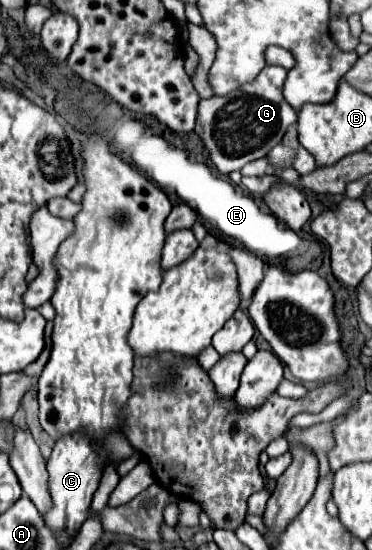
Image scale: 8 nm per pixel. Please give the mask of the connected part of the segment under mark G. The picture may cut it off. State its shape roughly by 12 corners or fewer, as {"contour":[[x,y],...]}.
{"contour":[[288,71],[200,101],[196,133],[222,175],[266,157],[296,121]]}

